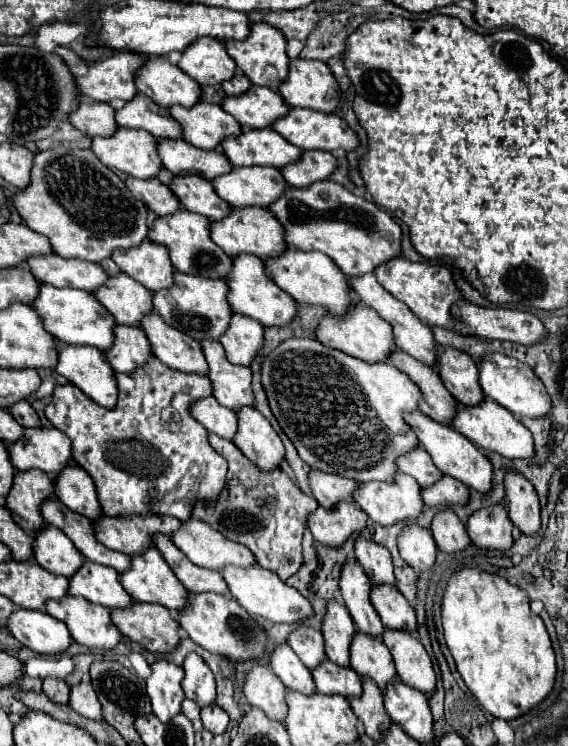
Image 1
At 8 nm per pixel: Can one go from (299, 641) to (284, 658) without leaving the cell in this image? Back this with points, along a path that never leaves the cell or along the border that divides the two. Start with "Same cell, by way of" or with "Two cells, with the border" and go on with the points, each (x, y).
Two cells, with the border (287, 644), (290, 644), (291, 650), (294, 650), (294, 653), (298, 655), (299, 660), (302, 660), (302, 663), (304, 663), (304, 665), (312, 672)

